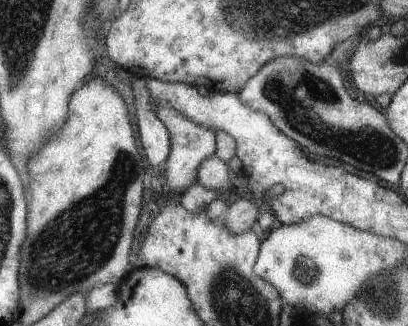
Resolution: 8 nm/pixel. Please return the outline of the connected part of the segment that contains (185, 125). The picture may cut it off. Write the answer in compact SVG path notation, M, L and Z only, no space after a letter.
M158 107L155 109L157 120L165 126L169 134L169 156L165 161L165 186L161 202L166 198L174 198L174 194L180 195L186 188L189 188L193 182L198 180L198 168L207 156L211 156L215 152L213 146L214 133L208 128L200 124L195 124L192 120L187 120L186 116L178 113L174 108Z

